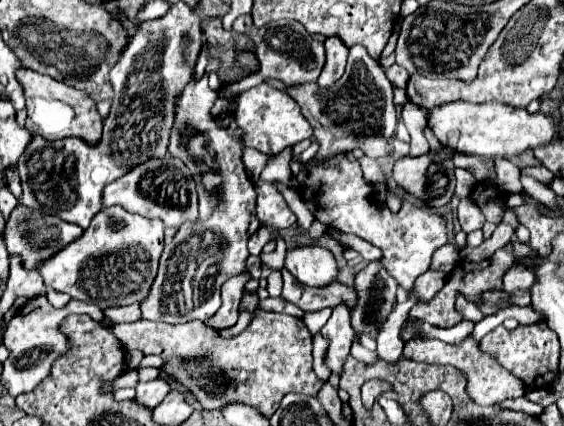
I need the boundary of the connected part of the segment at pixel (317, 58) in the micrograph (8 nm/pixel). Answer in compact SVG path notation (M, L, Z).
M239 16L233 22L233 30L251 36L251 40L255 42L259 58L259 74L255 76L259 80L263 80L263 76L271 76L281 80L283 84L305 84L305 82L315 82L319 78L325 64L323 42L313 40L305 30L293 32L293 22L279 20L275 24L265 24L263 28L255 28L251 24L251 16Z

